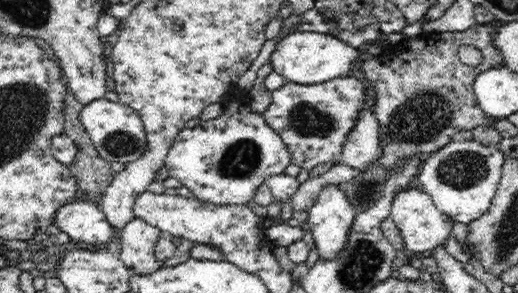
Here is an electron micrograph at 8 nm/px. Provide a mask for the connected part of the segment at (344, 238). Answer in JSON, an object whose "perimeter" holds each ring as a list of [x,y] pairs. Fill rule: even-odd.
{"perimeter":[[[325,185],[308,211],[308,223],[319,261],[337,258],[348,245],[356,211],[341,186]]]}

